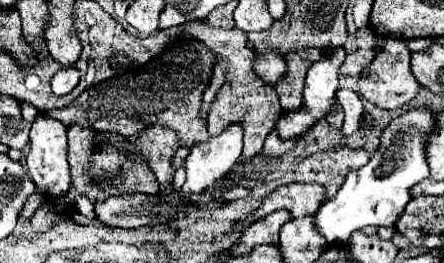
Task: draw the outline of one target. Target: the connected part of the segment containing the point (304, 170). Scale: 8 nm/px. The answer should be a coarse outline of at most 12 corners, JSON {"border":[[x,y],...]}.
{"border":[[337,144],[295,168],[295,182],[317,182],[327,200],[345,174],[369,162],[369,152]]}

